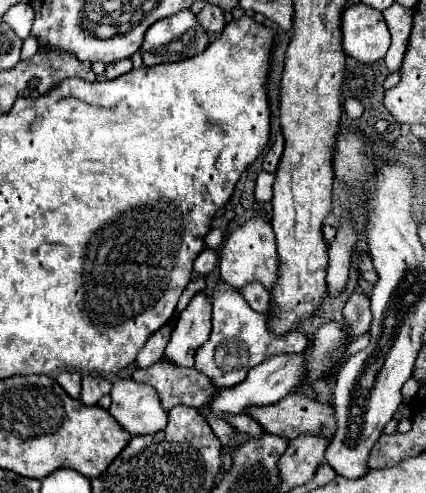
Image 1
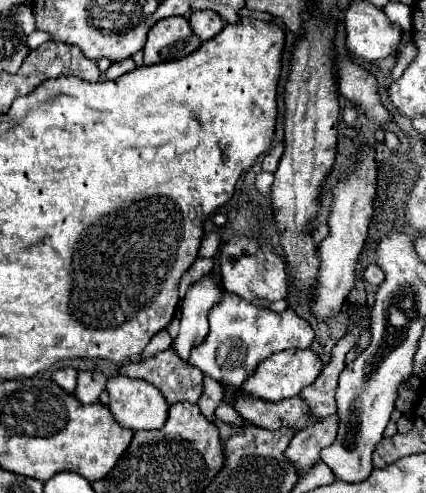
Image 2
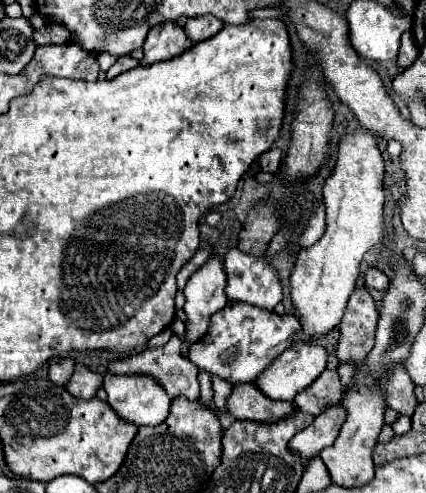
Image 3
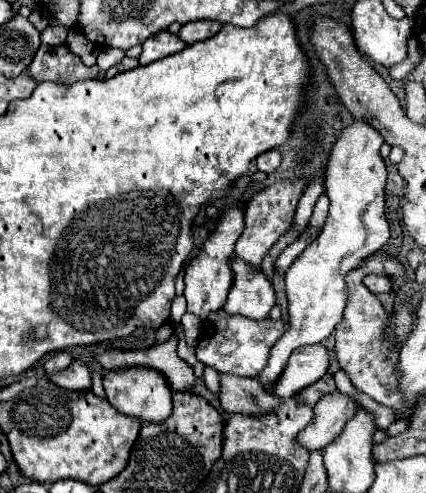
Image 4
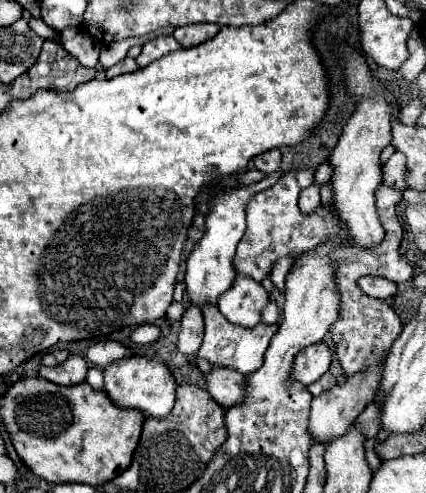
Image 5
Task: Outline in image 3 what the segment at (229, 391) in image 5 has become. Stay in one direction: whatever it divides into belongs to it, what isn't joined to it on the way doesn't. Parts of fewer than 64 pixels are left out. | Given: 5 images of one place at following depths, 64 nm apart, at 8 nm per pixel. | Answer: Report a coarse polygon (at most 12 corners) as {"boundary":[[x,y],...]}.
{"boundary":[[254,384],[234,386],[228,410],[240,420],[272,424],[294,402],[266,398]]}

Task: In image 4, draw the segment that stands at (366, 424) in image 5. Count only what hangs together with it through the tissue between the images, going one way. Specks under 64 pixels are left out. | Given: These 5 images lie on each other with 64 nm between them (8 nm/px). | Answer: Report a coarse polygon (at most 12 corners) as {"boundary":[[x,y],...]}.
{"boundary":[[370,396],[360,404],[374,412],[378,428],[388,428],[396,420],[392,408],[376,404]]}

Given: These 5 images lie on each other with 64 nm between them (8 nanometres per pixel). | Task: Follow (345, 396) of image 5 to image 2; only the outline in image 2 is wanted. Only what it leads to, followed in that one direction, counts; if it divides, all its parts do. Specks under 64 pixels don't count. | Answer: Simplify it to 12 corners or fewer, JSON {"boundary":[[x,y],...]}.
{"boundary":[[332,414],[294,434],[284,456],[304,476],[334,442]]}

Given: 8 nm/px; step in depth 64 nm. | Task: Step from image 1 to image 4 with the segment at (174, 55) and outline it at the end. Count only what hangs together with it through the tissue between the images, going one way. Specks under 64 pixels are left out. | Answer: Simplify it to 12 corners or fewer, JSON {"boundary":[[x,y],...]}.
{"boundary":[[160,30],[144,44],[140,64],[186,48],[178,34]]}

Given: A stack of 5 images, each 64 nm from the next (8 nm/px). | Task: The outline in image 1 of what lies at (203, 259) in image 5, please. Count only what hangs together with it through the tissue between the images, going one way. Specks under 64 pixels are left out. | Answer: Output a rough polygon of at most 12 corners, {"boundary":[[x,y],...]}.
{"boundary":[[198,292],[178,316],[164,360],[194,366],[210,336],[210,300]]}

